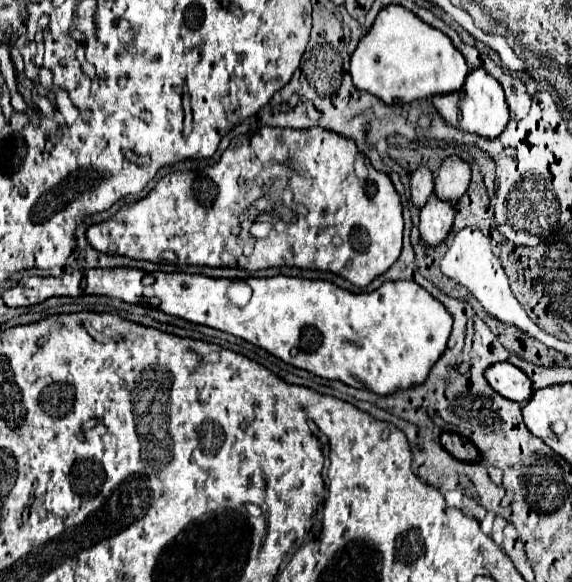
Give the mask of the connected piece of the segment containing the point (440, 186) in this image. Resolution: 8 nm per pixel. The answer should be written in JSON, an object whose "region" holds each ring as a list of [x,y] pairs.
{"region":[[[448,157],[442,161],[436,175],[434,193],[450,203],[456,203],[470,185],[470,165],[460,157]]]}

